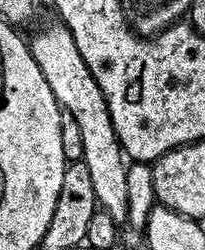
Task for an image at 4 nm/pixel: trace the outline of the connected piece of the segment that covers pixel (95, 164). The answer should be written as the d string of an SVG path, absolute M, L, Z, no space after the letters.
M50 25L34 38L29 38L28 44L30 54L36 59L36 67L40 67L40 75L44 75L48 87L52 87L59 109L72 115L80 126L80 139L84 142L82 162L88 167L101 212L107 213L116 223L125 222L128 215L128 161L118 142L100 83L96 83L92 71L88 71L88 63L84 63L84 55L80 55L76 39L72 39L66 25Z

